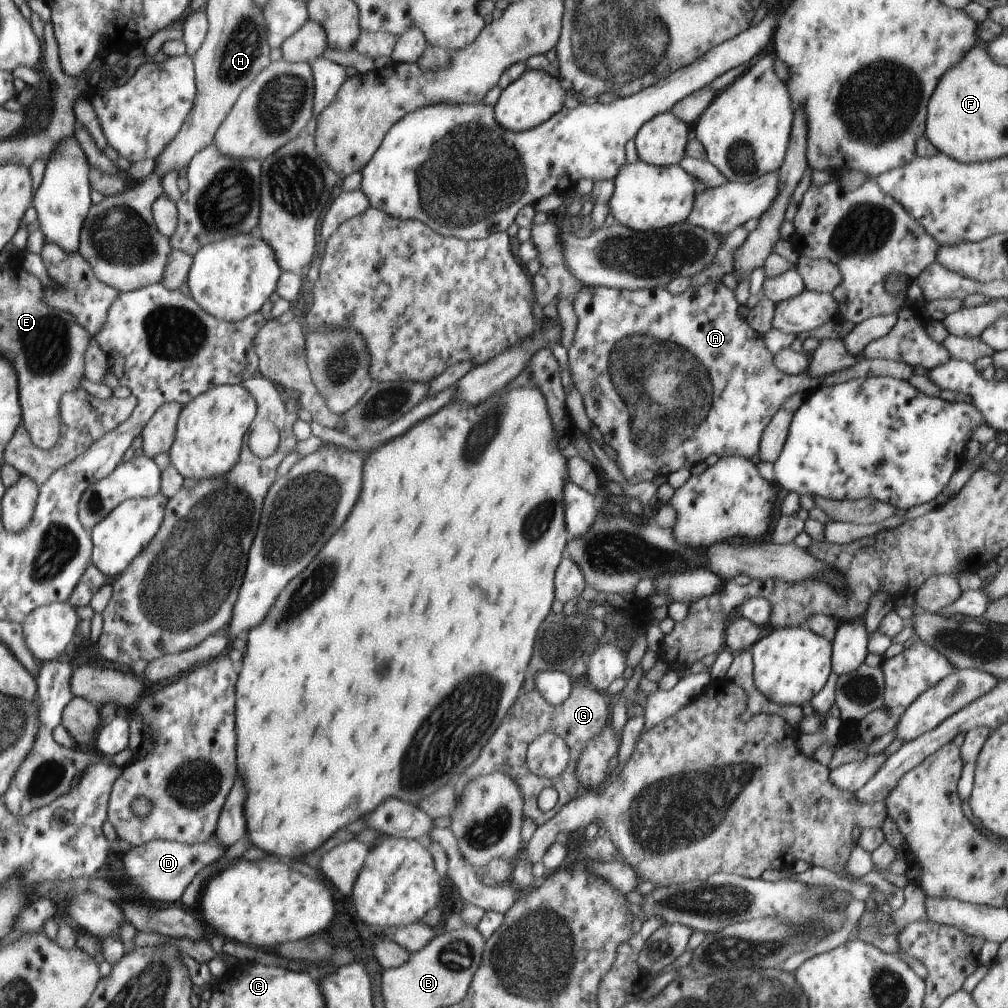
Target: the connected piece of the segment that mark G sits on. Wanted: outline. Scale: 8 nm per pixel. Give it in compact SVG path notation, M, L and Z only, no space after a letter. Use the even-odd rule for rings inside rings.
M578 684L572 690L568 700L559 706L550 705L537 689L521 694L516 700L515 706L512 706L512 709L507 713L501 726L495 731L490 744L482 750L482 756L476 760L476 764L472 764L470 770L464 772L457 779L454 784L455 799L460 801L467 785L477 777L482 777L482 774L490 775L500 772L506 774L516 784L517 790L523 799L523 817L531 819L537 826L544 825L582 792L581 783L575 774L580 755L588 743L598 737L604 731L604 728L607 728L611 718L612 707L609 704L608 697L605 693L596 691L592 686L580 686ZM547 732L554 732L561 736L570 750L568 767L556 779L535 776L526 764L526 753L529 744L539 735ZM548 786L556 789L559 798L556 806L549 812L544 813L538 808L537 799L540 792Z

